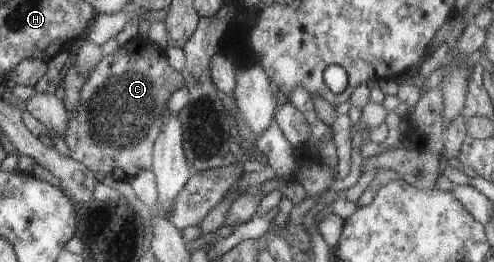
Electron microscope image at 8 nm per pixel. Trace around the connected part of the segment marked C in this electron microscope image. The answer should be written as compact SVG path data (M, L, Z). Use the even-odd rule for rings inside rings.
M137 36L120 45L118 51L104 57L96 64L80 91L76 112L70 112L69 128L62 137L69 150L69 156L84 164L101 181L105 176L126 181L137 176L141 170L152 168L154 142L162 125L162 110L167 107L175 90L183 87L184 76L173 69L166 53L149 38Z

